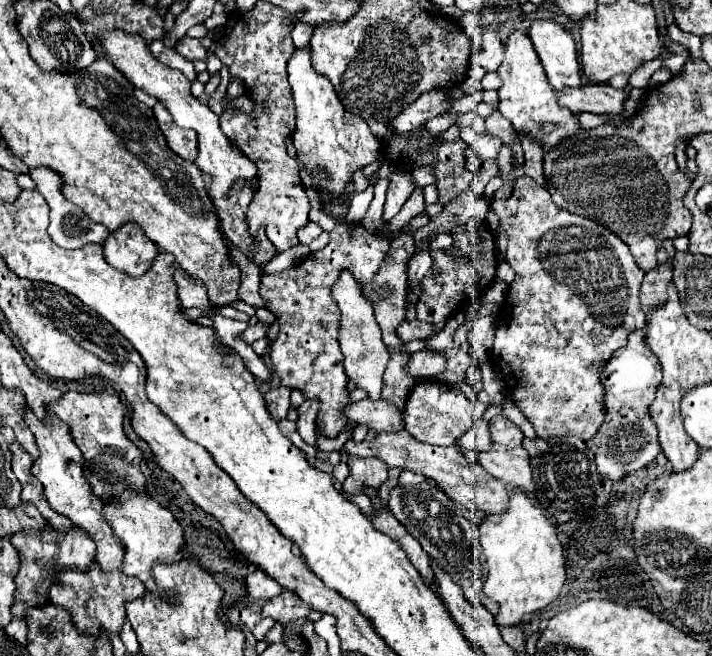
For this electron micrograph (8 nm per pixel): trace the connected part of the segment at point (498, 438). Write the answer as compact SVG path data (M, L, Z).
M494 421L492 425L492 441L498 443L498 445L504 445L504 447L522 447L522 439L524 439L524 433L512 423L512 421Z

